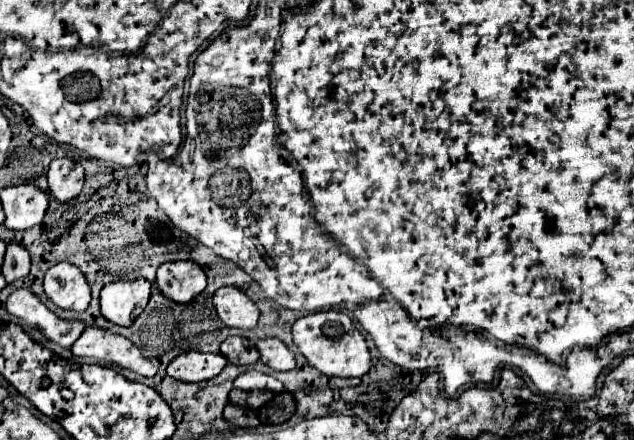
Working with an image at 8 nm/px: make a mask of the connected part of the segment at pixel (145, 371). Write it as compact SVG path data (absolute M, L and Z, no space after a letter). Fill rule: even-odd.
M86 326L82 336L74 342L72 352L74 352L74 356L90 358L96 362L102 362L102 360L114 362L122 368L134 370L148 378L156 376L156 372L158 372L158 368L148 358L144 358L140 348L134 346L128 338L106 332L98 326Z

